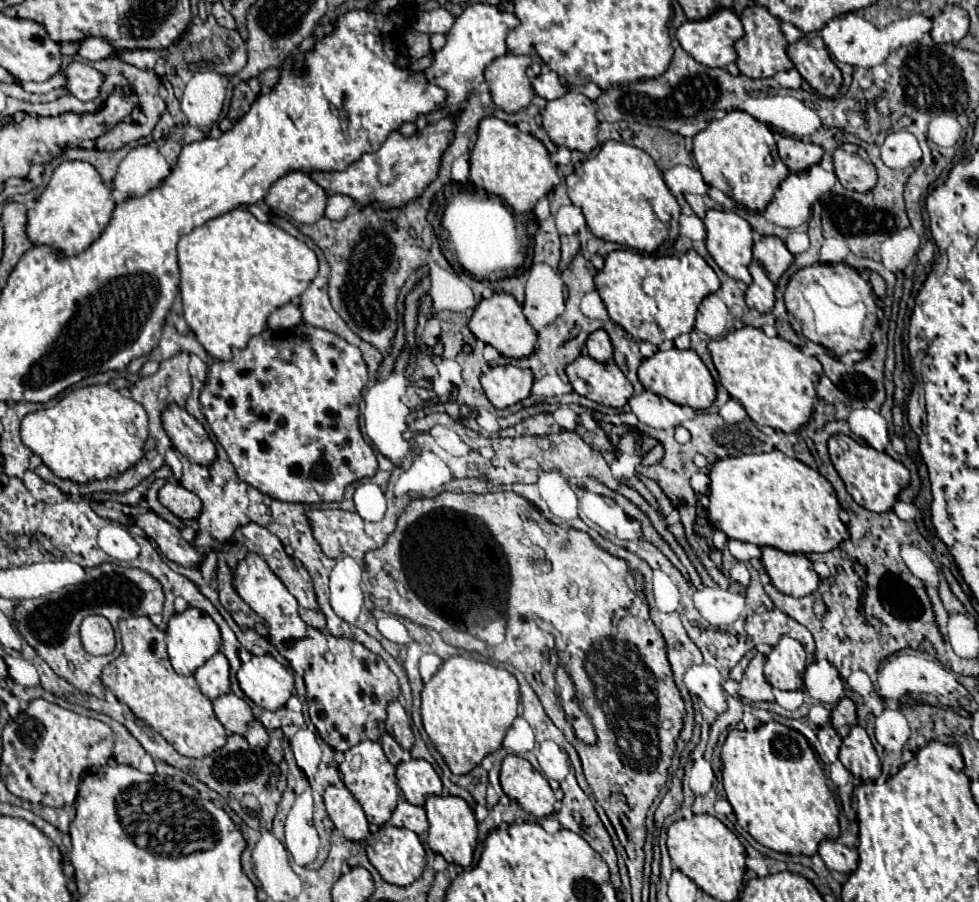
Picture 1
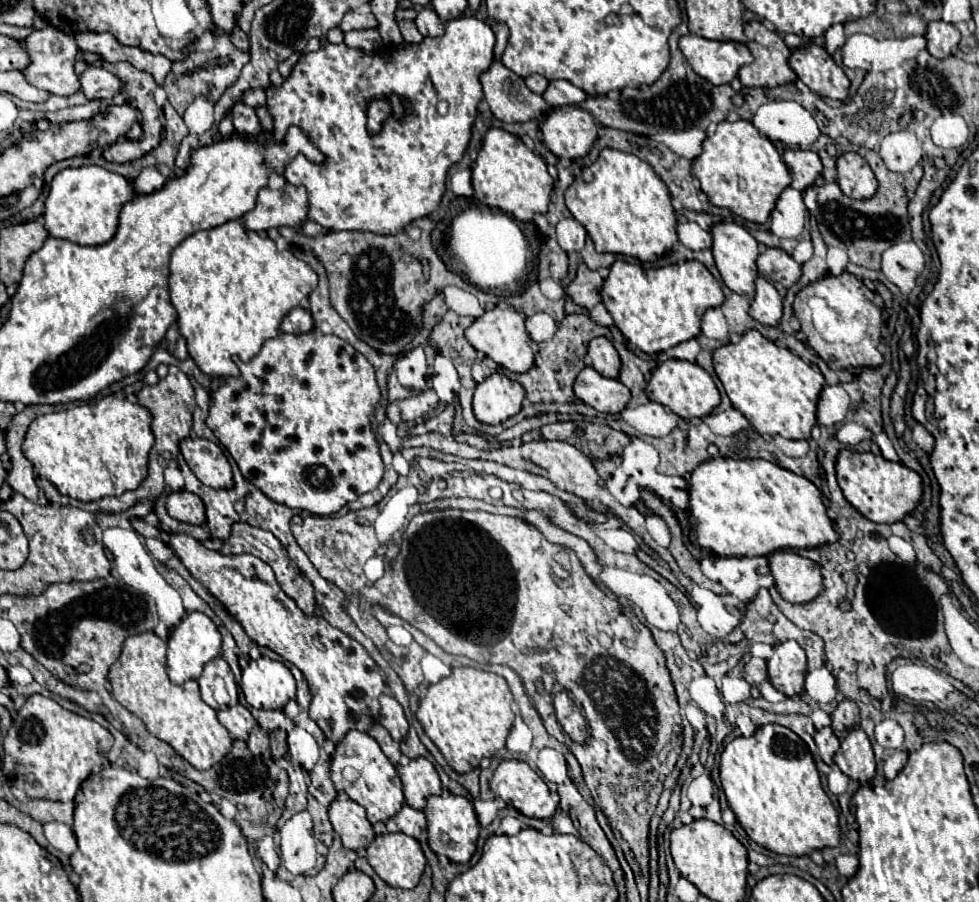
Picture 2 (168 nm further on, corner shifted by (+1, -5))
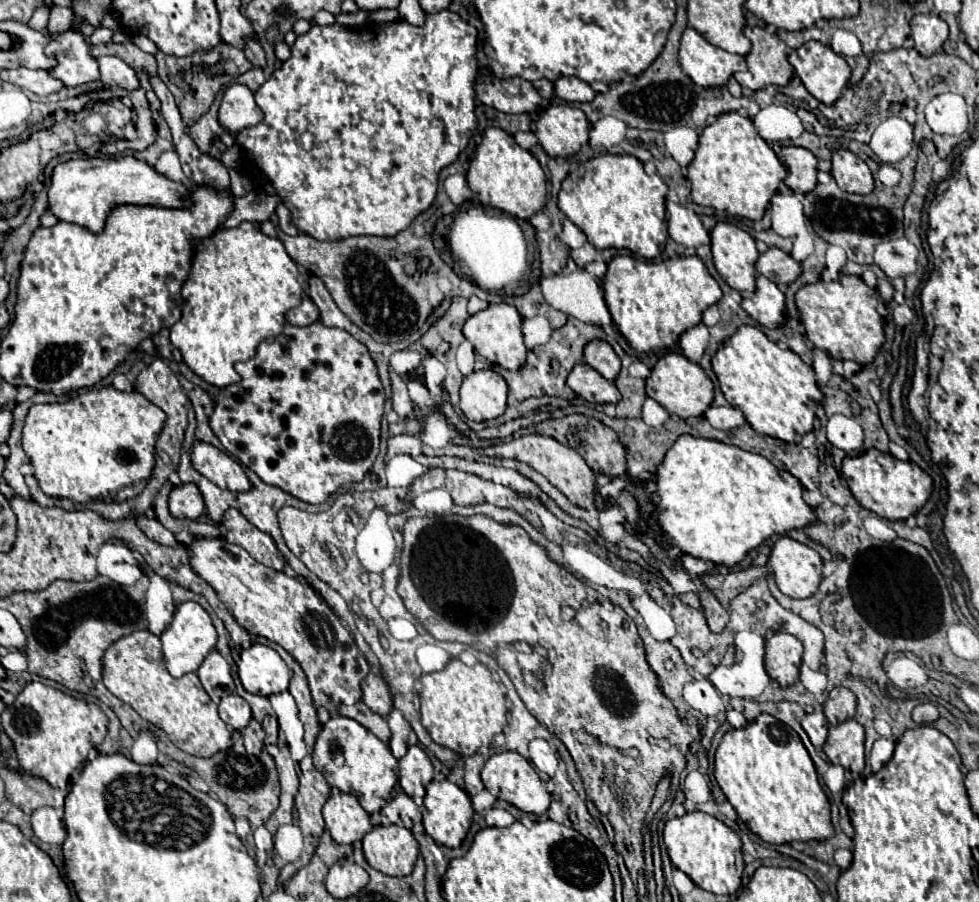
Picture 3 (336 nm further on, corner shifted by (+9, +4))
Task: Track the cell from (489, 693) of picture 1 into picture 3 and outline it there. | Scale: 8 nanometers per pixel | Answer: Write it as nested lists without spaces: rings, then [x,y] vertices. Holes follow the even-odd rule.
[[[453,658],[441,672],[423,674],[421,682],[421,722],[437,744],[461,756],[471,756],[481,746],[491,746],[493,738],[503,732],[507,724],[505,694],[481,662],[465,666]]]

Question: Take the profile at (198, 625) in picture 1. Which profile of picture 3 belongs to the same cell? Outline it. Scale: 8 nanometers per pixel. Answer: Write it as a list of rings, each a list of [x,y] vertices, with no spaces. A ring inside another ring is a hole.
[[[183,602],[175,610],[175,616],[169,628],[161,634],[161,642],[163,642],[163,658],[169,674],[175,678],[181,678],[183,674],[197,672],[199,664],[203,664],[207,654],[215,648],[217,632],[209,614],[197,602]]]

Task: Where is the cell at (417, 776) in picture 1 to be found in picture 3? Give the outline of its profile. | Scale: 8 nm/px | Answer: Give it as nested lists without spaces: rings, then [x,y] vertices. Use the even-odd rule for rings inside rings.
[[[409,746],[407,754],[399,760],[399,784],[417,806],[423,804],[425,788],[433,780],[433,762],[421,746]]]

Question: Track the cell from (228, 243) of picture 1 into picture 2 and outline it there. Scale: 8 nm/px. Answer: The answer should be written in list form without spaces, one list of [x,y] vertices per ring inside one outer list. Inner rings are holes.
[[[239,219],[235,221],[227,221],[219,227],[213,227],[213,229],[207,229],[207,231],[197,231],[193,235],[189,235],[185,241],[181,241],[177,245],[177,249],[173,251],[171,255],[171,277],[169,277],[169,289],[171,289],[171,303],[175,305],[177,313],[179,313],[179,329],[183,333],[183,337],[187,339],[187,349],[189,349],[189,355],[195,359],[195,363],[199,365],[199,369],[207,375],[213,375],[213,377],[235,377],[237,375],[237,365],[233,363],[233,355],[237,355],[239,359],[243,361],[249,361],[253,355],[259,353],[261,345],[265,339],[269,337],[277,337],[279,335],[279,323],[281,319],[289,313],[289,309],[297,307],[303,299],[307,299],[307,295],[317,287],[317,273],[311,269],[311,265],[307,265],[305,261],[301,259],[295,259],[295,255],[291,251],[283,251],[279,253],[275,243],[269,239],[269,237],[261,237],[259,233],[247,229]]]

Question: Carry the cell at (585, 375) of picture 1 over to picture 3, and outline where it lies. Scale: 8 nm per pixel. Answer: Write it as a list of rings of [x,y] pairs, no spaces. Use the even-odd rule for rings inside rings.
[[[579,362],[571,374],[567,376],[567,386],[581,398],[585,398],[589,404],[617,404],[621,400],[621,394],[615,386],[615,382],[605,380],[597,370],[593,370],[589,364]]]

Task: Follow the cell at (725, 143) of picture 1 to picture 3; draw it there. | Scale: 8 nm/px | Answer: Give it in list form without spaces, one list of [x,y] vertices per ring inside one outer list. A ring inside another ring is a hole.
[[[727,112],[717,116],[715,124],[703,128],[699,148],[689,164],[687,180],[691,182],[691,200],[695,204],[749,220],[761,220],[771,196],[785,176],[787,168],[757,134],[753,122],[739,112]]]

